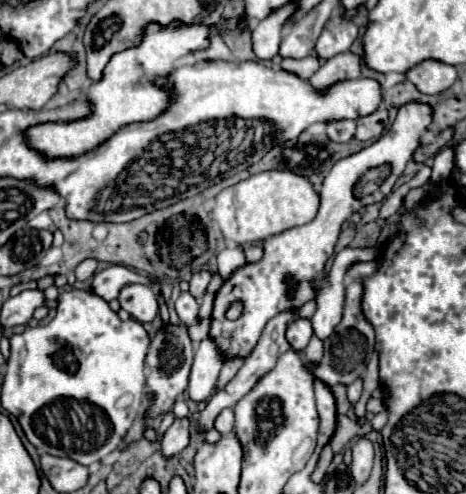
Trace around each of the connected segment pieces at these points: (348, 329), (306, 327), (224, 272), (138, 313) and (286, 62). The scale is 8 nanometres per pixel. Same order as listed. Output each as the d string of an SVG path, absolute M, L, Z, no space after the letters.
M355 280L347 286L343 320L337 324L335 332L325 340L325 356L319 362L319 366L313 370L315 376L323 380L327 386L351 384L355 378L359 378L369 362L371 352L375 350L375 330L361 310L361 300L363 300L363 282Z
M297 318L287 326L287 342L295 350L303 350L311 336L313 336L313 328L311 328L311 322L307 318Z
M239 246L235 248L225 248L223 252L217 254L217 262L219 262L219 276L223 280L227 280L237 268L243 268L247 262L245 262L245 254Z
M147 284L125 286L117 300L119 300L121 308L127 310L131 314L131 318L135 318L139 322L153 322L155 316L159 314L157 294Z
M307 56L301 60L291 60L291 58L283 58L281 68L285 72L291 72L295 76L299 76L301 80L309 80L309 76L313 76L313 72L317 72L319 68L319 58L317 56Z

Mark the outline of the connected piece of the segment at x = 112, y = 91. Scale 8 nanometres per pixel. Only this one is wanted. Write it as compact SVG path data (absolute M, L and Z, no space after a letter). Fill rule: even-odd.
M151 24L145 30L143 42L137 48L129 48L113 56L105 68L103 80L91 84L87 98L93 102L93 116L89 116L89 120L79 120L73 124L37 124L27 130L29 144L49 158L79 156L81 152L101 144L101 140L109 138L113 132L117 132L117 128L125 124L153 120L153 116L159 116L165 110L165 104L169 104L169 94L155 88L151 80L155 76L167 76L173 70L173 62L177 58L189 54L191 50L207 48L209 34L211 28L207 26L171 24L169 28L157 28L157 24Z

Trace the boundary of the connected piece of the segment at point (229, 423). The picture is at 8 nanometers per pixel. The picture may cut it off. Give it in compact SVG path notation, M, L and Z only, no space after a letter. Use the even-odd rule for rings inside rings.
M225 408L217 420L215 420L215 428L221 432L221 434L227 434L233 430L233 422L235 422L235 416L233 416L233 410L231 408Z

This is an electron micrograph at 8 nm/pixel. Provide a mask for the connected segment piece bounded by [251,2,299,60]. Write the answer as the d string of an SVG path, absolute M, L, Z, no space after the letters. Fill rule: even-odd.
M295 2L285 4L285 8L279 8L277 12L269 14L253 28L253 52L259 60L271 60L279 52L283 30L297 12L297 8L299 6Z

